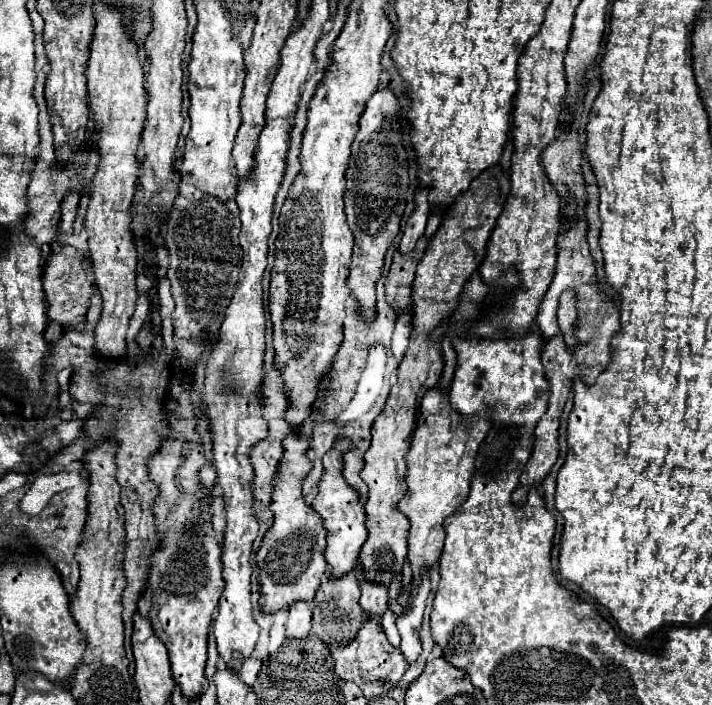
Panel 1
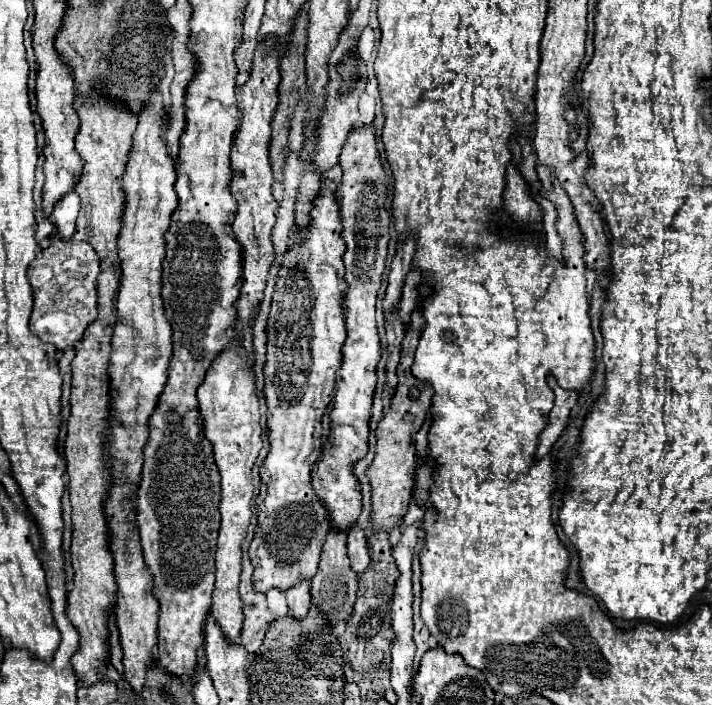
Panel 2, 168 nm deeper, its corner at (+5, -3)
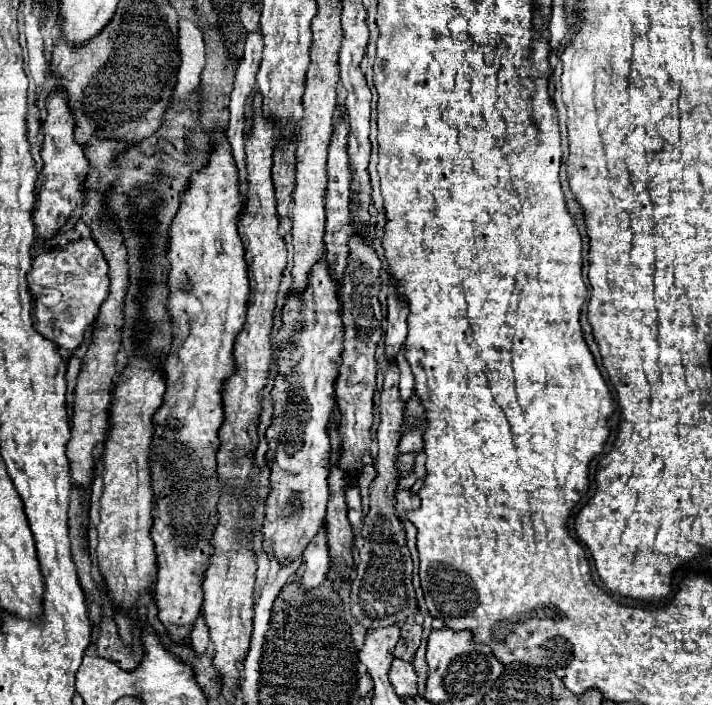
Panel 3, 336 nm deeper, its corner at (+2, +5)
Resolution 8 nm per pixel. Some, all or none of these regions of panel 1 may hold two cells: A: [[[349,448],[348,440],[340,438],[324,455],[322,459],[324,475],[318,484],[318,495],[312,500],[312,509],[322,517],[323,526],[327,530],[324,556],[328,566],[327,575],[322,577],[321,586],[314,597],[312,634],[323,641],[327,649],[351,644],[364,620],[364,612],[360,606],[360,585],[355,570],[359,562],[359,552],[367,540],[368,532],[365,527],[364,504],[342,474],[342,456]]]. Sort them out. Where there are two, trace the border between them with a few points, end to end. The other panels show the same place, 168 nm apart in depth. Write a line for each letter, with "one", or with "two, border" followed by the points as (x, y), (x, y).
A: two, border (354, 571), (346, 572), (334, 579), (329, 578), (327, 575)

